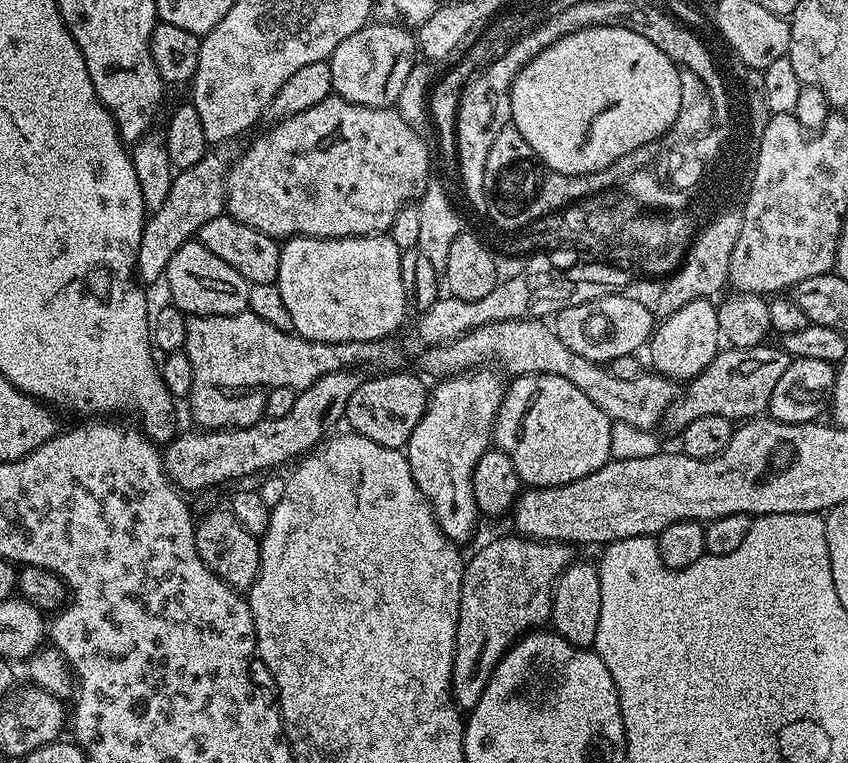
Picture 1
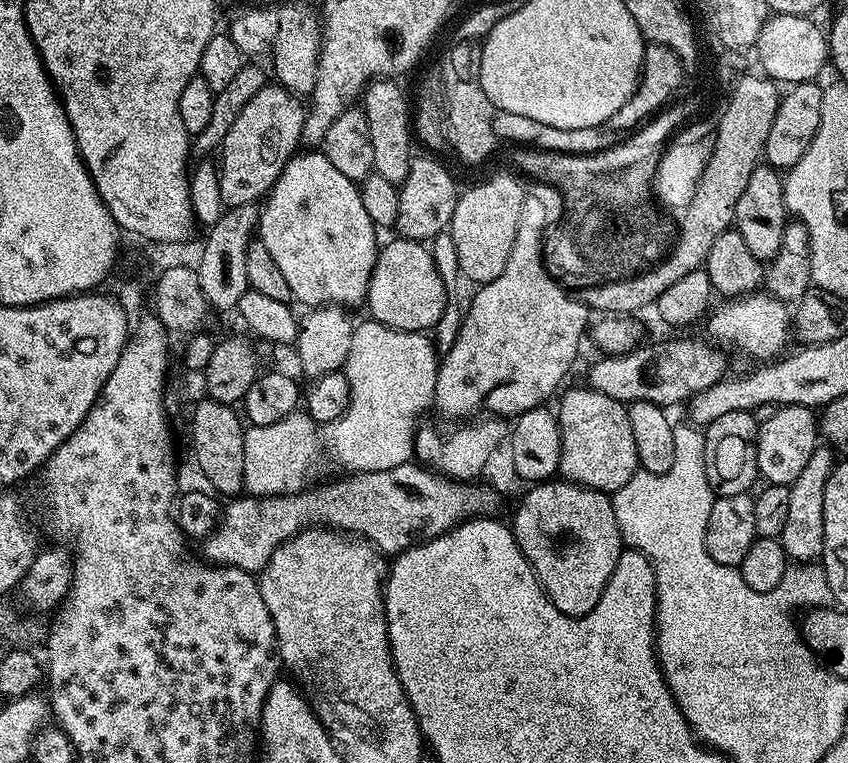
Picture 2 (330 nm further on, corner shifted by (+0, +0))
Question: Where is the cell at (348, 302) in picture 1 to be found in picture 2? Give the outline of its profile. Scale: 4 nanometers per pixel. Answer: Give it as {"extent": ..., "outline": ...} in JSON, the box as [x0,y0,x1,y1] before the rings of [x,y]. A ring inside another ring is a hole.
{"extent":[258,151,378,306],"outline":[[[304,151],[293,155],[284,165],[282,174],[273,182],[272,191],[263,201],[264,209],[261,207],[258,212],[258,239],[264,243],[266,250],[270,250],[275,264],[282,269],[293,301],[301,300],[308,304],[304,306],[363,305],[378,251],[378,229],[372,223],[370,214],[366,214],[366,206],[362,206],[361,189],[357,181],[334,170],[330,158],[326,158],[323,151]]]}

